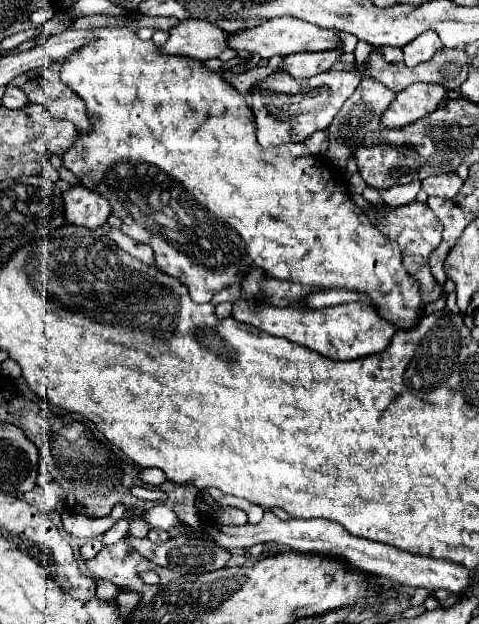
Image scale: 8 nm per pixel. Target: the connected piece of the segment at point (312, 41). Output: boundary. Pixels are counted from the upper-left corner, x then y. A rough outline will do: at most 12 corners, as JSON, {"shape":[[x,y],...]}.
{"shape":[[274,18],[230,36],[260,58],[342,48],[336,30]]}

